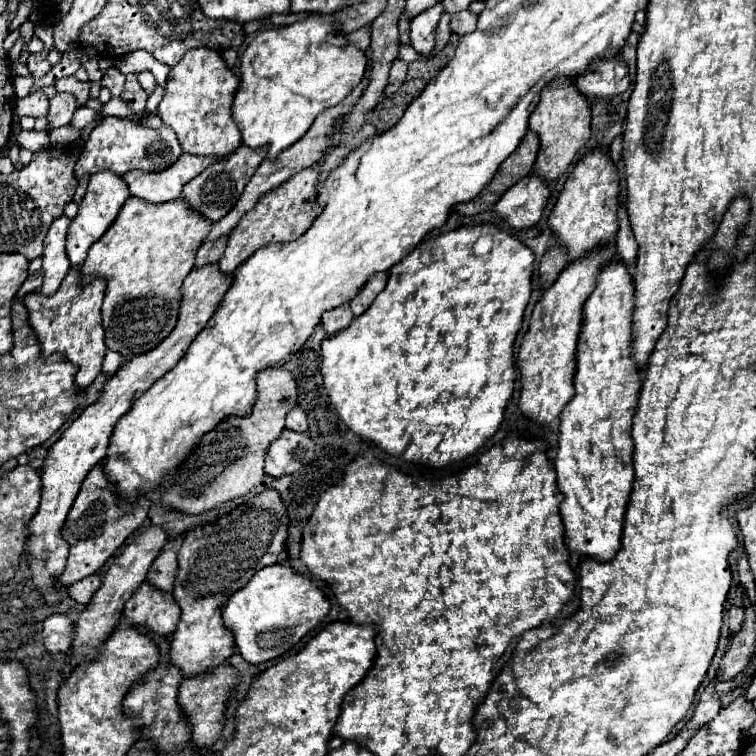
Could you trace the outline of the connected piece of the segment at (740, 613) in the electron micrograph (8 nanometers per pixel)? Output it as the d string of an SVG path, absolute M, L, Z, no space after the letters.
M732 606L732 608L728 610L728 614L730 614L730 620L728 620L730 632L736 634L736 632L742 628L742 622L744 622L744 608L740 608L740 606Z

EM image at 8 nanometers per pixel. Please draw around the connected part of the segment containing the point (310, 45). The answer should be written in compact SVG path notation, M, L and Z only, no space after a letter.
M310 14L308 18L296 24L260 32L240 56L240 88L234 96L232 116L242 132L242 142L250 148L268 146L266 158L270 162L274 162L282 150L298 142L308 132L318 114L340 104L364 78L366 70L364 52L348 44L344 36L336 36L334 30L336 22L332 20L332 16Z

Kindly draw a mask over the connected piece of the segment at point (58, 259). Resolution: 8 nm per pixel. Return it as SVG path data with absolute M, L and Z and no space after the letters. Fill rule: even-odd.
M60 216L52 222L46 238L44 238L44 254L42 254L42 274L44 284L38 290L42 296L52 296L58 288L64 276L70 270L70 260L66 256L66 230L70 226L70 218Z

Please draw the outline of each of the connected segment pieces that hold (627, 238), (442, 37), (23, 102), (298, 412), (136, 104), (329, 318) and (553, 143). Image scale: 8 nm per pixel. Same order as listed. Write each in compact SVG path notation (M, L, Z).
M624 204L618 206L618 236L616 236L616 248L622 260L626 260L628 266L634 266L634 256L638 252L638 244L634 240L632 234L632 226L630 226L630 218L628 212L624 208Z
M442 14L440 18L440 24L438 24L438 30L436 30L436 46L434 46L434 54L440 52L444 48L444 44L448 42L450 38L450 28L448 28L448 22L450 22L450 14Z
M36 90L32 94L28 94L26 98L20 98L16 102L16 114L18 116L32 116L32 118L40 118L48 112L48 98L42 90Z
M294 406L288 416L286 416L286 428L296 430L296 432L306 432L308 424L306 424L306 412L300 406Z
M128 74L128 76L126 76L126 88L124 88L124 92L122 92L120 98L130 104L132 112L140 118L138 122L146 122L146 118L152 116L152 114L146 112L146 98L148 98L148 92L138 84L136 74Z
M342 304L342 306L338 306L338 308L332 308L332 310L324 312L322 324L324 324L324 330L326 330L328 334L336 334L338 330L346 328L352 318L354 318L354 314L352 314L350 306L348 306L348 304Z
M558 80L558 84L550 84L550 88L542 92L542 100L530 116L530 130L540 138L540 150L532 174L550 184L568 170L578 150L590 138L590 102L574 88L574 80Z

